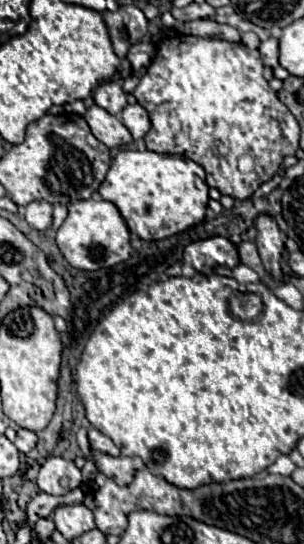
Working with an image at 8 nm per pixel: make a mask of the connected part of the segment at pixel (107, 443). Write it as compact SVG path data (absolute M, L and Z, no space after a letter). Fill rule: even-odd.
M93 427L89 429L89 443L91 443L93 449L97 449L97 451L101 451L101 453L109 453L109 455L113 455L113 457L119 455L117 445L115 445L107 435L103 435L101 431L97 431L97 429L93 429Z

